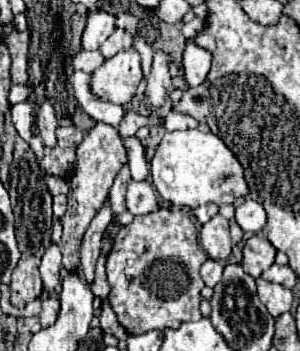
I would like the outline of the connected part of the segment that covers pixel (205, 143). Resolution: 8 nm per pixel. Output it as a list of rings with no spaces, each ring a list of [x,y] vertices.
[[[199,129],[169,131],[163,135],[157,155],[151,161],[151,177],[159,195],[179,207],[199,207],[209,201],[219,201],[217,205],[233,203],[235,197],[249,195],[247,181],[243,175],[243,165],[227,149],[227,145],[215,133],[203,133]]]

